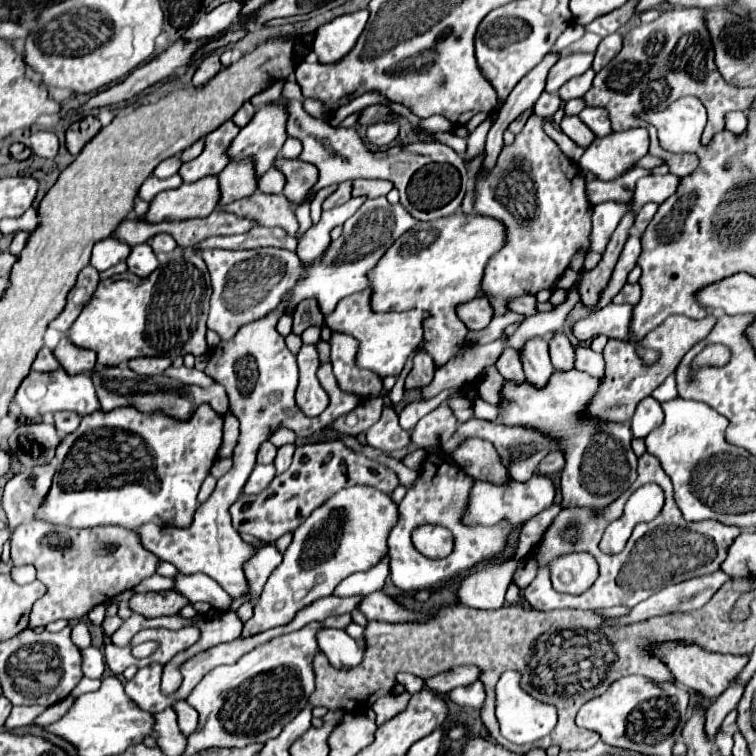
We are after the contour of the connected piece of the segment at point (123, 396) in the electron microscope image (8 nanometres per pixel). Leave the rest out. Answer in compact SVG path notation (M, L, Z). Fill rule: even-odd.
M96 366L96 374L90 374L90 378L96 386L96 396L98 396L98 402L104 412L110 412L120 406L134 406L142 412L164 410L166 414L184 420L184 418L190 418L190 414L202 402L212 404L212 408L218 414L228 412L228 394L226 394L224 386L220 386L220 384L214 384L210 388L188 386L188 384L182 384L182 382L166 378L166 376L140 376L124 366Z

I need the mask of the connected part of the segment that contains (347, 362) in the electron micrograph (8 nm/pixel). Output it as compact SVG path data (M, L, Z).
M332 330L330 336L330 346L332 346L332 368L334 376L338 380L338 386L344 392L362 396L362 398L376 398L380 396L382 390L382 378L372 374L370 370L360 370L354 364L354 354L358 348L358 342L348 336Z

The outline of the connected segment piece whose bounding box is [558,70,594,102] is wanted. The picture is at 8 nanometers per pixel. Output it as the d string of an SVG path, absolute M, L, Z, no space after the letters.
M586 70L582 76L576 76L576 78L568 80L568 82L558 90L560 98L562 98L564 102L568 102L568 100L572 100L572 98L582 98L582 96L588 92L588 88L592 86L592 78L594 78L594 72L592 72L592 70Z

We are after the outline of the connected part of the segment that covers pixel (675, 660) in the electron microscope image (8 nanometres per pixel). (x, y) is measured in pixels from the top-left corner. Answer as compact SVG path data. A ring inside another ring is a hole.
M656 644L656 654L666 662L678 684L696 690L704 700L716 700L716 696L720 696L732 684L732 678L736 678L736 674L748 664L748 656L712 654L694 644Z

